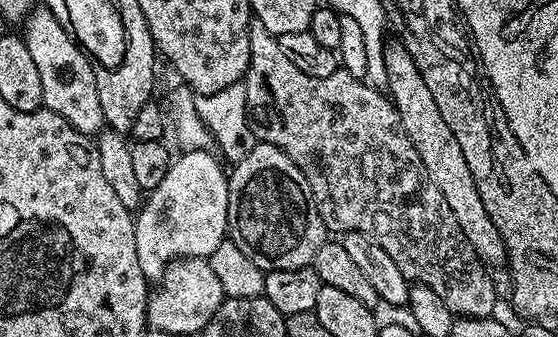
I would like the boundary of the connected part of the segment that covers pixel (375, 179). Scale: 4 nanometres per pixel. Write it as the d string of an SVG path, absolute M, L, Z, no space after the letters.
M252 20L251 30L247 34L249 35L249 67L245 78L247 118L250 121L252 131L255 133L256 142L272 145L281 151L285 151L289 155L289 159L293 159L293 163L297 163L297 167L305 175L305 179L309 183L315 206L321 215L325 228L335 235L356 232L364 233L366 237L370 237L372 242L381 250L382 256L393 259L393 263L397 263L401 275L406 277L408 282L429 287L429 291L433 291L433 295L438 295L444 301L445 307L449 307L451 314L459 317L492 316L496 312L494 310L495 281L487 274L490 273L488 266L484 265L483 261L478 257L477 251L473 249L472 244L463 237L463 233L459 231L459 228L456 228L456 223L452 220L451 214L447 210L447 205L444 205L443 198L435 190L426 188L428 183L425 180L423 165L419 164L419 159L416 157L417 150L413 147L409 135L406 134L405 127L401 123L401 115L395 109L390 96L386 92L376 89L374 85L366 80L349 75L346 71L334 73L325 79L317 79L313 75L305 75L305 71L293 67L293 62L281 52L279 38L274 37L269 31L265 31L265 27L260 21Z

